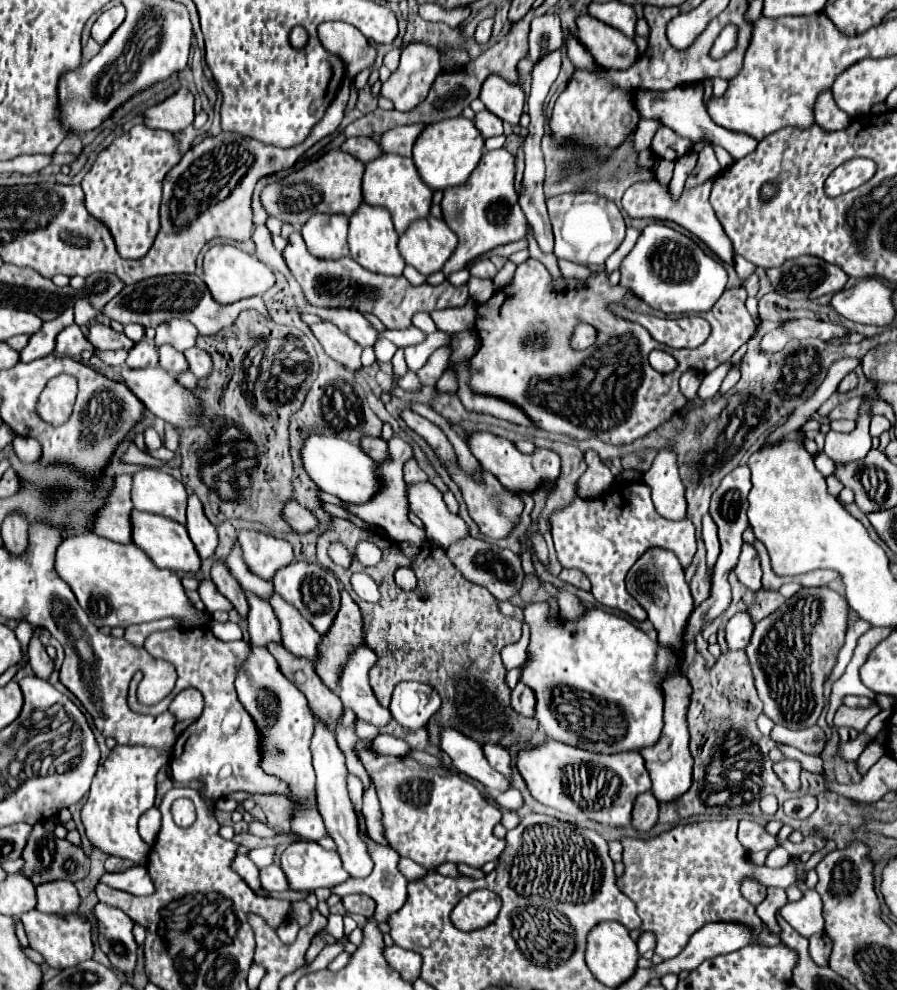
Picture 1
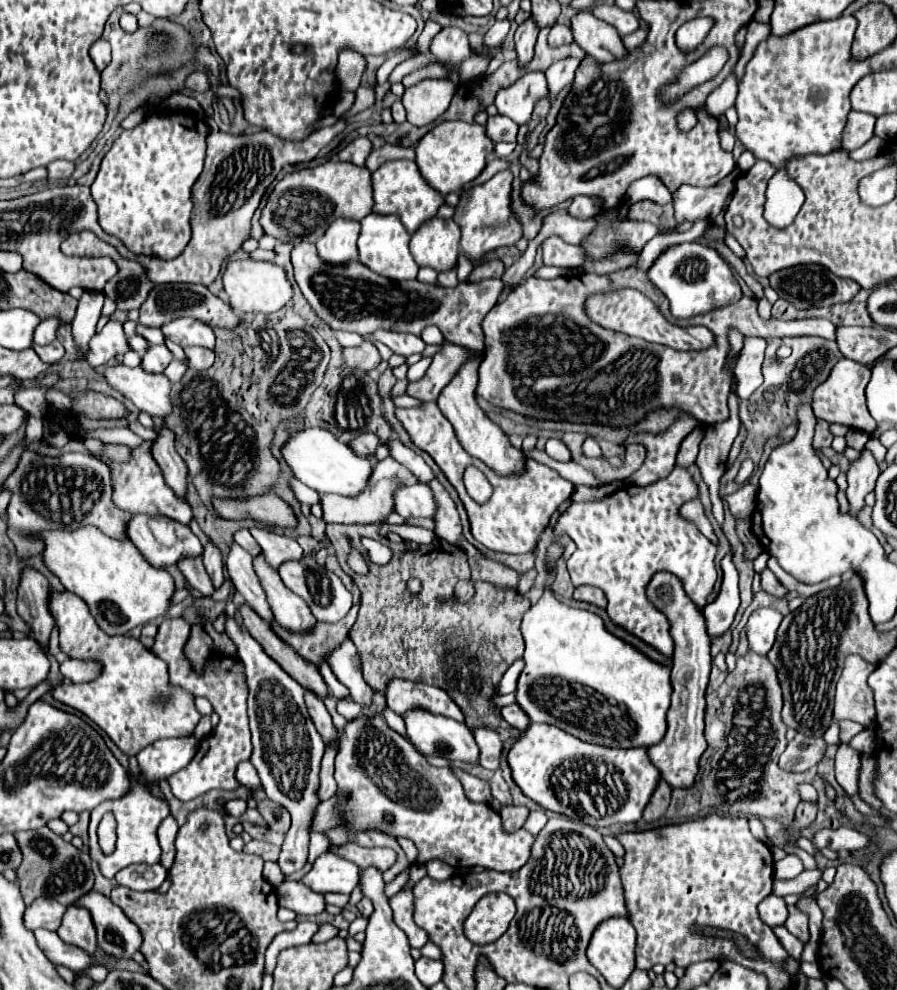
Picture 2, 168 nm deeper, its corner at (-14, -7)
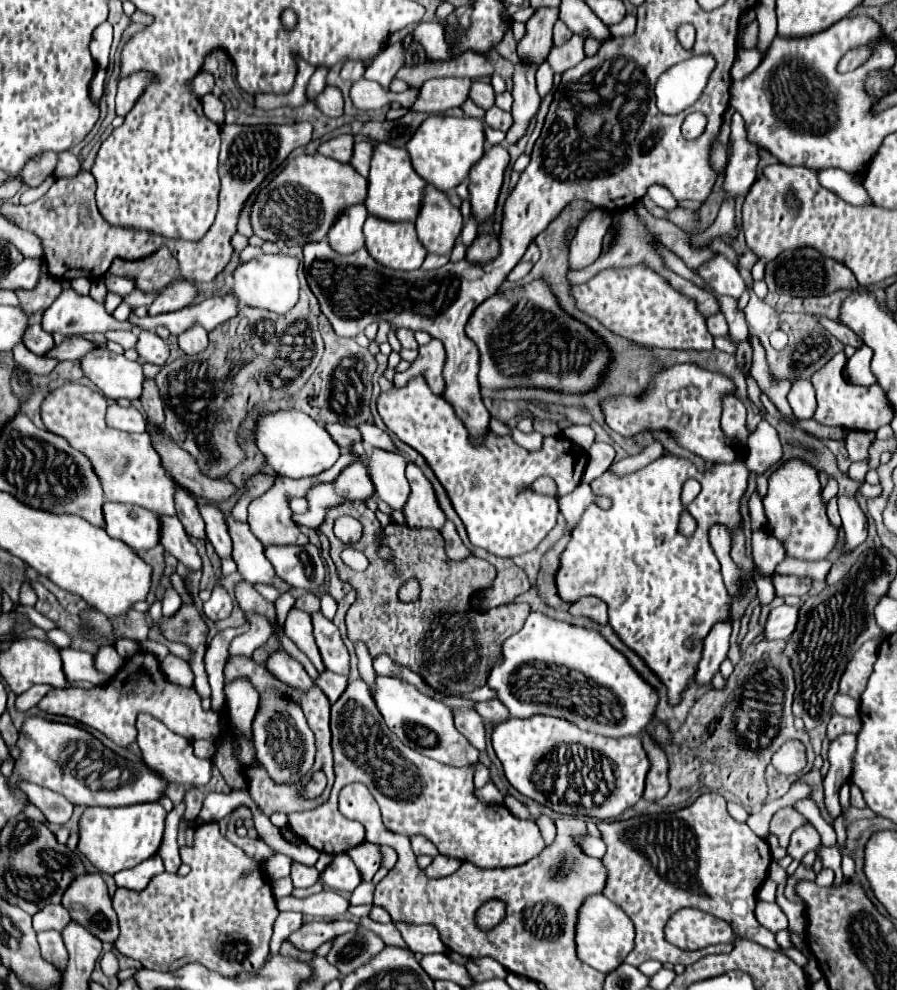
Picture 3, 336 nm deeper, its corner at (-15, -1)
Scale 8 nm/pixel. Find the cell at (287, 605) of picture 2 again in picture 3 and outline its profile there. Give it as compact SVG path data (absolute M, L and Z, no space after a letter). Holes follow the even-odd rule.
M225 514L225 522L233 542L231 558L237 564L237 572L251 584L265 582L277 586L281 592L289 592L289 586L275 578L275 570L271 570L271 562L263 554L263 544L249 530L249 524L235 520L231 514Z

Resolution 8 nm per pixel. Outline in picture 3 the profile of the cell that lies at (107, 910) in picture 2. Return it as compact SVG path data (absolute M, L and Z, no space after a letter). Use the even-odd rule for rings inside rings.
M87 872L77 876L65 890L61 904L77 924L87 928L101 942L113 944L119 936L117 914L111 906L111 896L101 874Z

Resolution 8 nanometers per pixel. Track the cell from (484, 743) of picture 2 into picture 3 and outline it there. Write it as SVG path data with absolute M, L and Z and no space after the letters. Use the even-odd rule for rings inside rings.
M453 708L453 722L455 728L477 748L477 750L485 750L485 724L483 718L479 718L479 714L475 714L475 710L467 710L467 708Z

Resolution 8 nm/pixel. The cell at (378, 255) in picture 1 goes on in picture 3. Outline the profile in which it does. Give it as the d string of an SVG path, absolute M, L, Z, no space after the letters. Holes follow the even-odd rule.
M369 216L363 234L369 254L383 266L395 270L417 270L427 256L427 250L417 240L413 222L389 222Z

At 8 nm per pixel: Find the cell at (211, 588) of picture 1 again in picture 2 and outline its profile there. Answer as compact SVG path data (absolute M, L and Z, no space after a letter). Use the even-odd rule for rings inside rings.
M180 560L178 562L178 568L186 576L188 584L192 588L196 588L202 596L210 598L216 592L214 584L212 584L212 578L206 574L206 568L204 568L202 560Z

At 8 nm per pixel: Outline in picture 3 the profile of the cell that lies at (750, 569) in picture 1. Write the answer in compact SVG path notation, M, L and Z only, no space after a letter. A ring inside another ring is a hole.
M775 576L773 578L773 586L777 596L787 596L787 594L795 594L795 596L805 596L811 590L811 578L801 578L801 576Z

